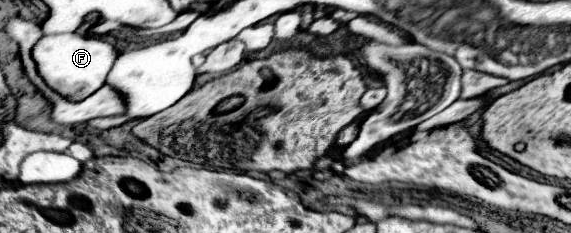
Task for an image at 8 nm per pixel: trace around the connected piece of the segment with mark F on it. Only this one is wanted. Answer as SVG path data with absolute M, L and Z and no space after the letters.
M77 33L45 35L35 45L35 61L39 63L39 75L47 79L47 85L67 99L85 99L95 93L107 79L113 63L119 57L119 49L101 37L81 37Z

